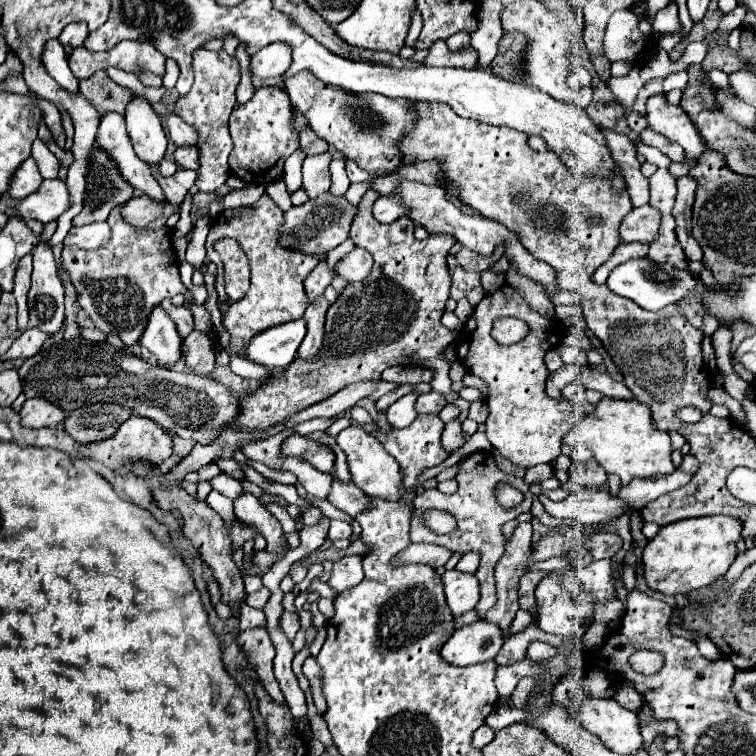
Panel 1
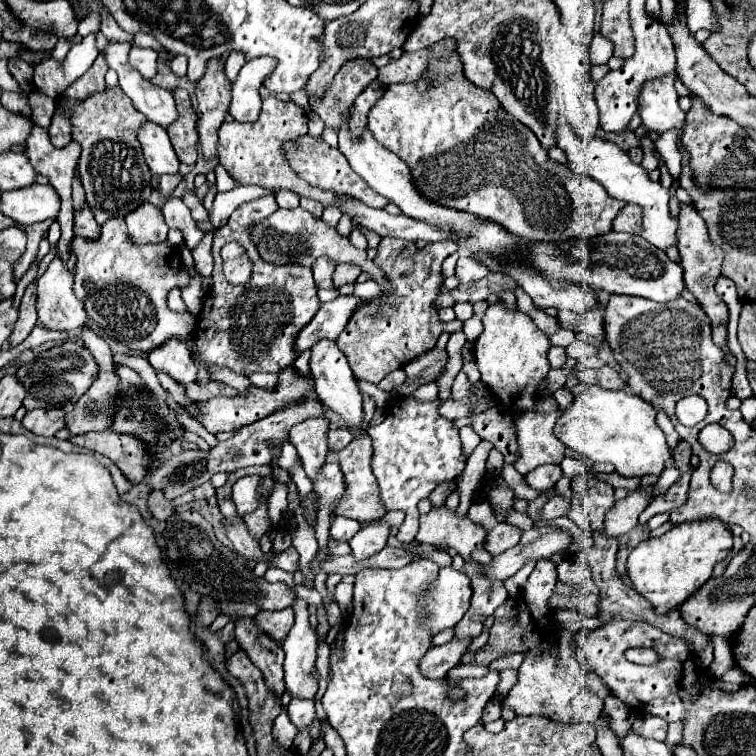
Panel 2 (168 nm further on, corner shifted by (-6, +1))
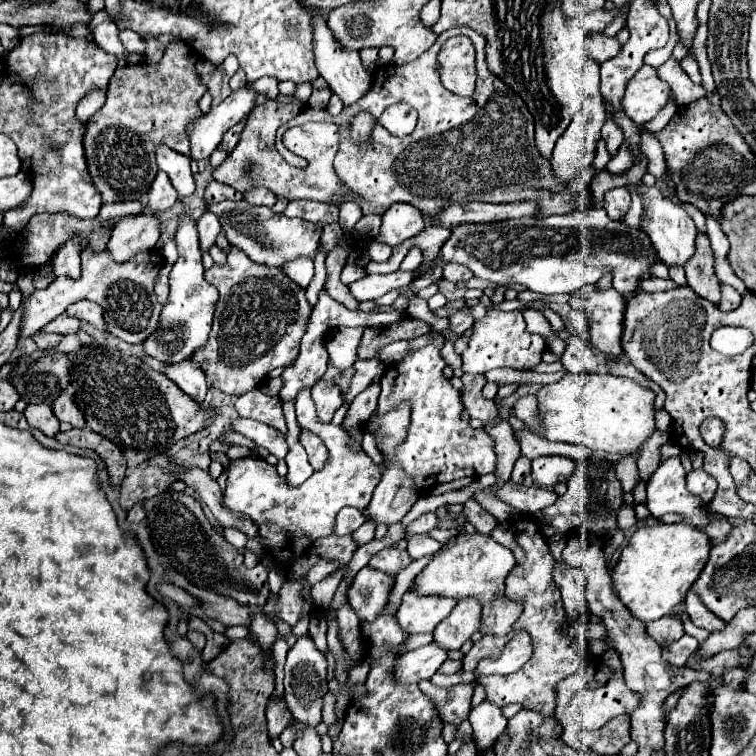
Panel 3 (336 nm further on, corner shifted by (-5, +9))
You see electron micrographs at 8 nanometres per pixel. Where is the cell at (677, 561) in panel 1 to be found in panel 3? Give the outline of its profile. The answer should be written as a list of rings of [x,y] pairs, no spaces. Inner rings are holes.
[[[660,523],[642,527],[622,549],[620,559],[612,571],[612,581],[620,601],[640,621],[656,621],[670,615],[674,607],[686,597],[690,585],[698,579],[712,549],[712,539],[704,529],[688,523]]]

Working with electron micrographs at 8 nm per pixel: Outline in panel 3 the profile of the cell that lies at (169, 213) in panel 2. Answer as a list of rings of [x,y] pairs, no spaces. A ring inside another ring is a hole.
[[[188,213],[178,215],[178,231],[176,231],[176,245],[178,245],[178,261],[172,265],[170,271],[170,295],[168,303],[162,311],[162,321],[156,333],[152,333],[144,341],[146,355],[154,357],[160,363],[176,363],[182,359],[190,359],[192,353],[206,345],[214,305],[218,301],[218,291],[204,279],[202,267],[202,249],[198,247],[198,229],[194,219]]]

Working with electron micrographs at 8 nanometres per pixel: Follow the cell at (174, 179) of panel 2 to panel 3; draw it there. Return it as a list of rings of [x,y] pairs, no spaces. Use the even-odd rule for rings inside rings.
[[[158,171],[150,191],[148,191],[148,207],[158,213],[158,211],[166,211],[174,205],[174,201],[178,199],[178,193],[174,191],[174,187],[170,187],[170,179],[166,179],[166,175],[162,175],[162,171]]]

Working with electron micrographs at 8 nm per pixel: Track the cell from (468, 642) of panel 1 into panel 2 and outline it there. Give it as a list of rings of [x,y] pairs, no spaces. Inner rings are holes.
[[[451,639],[445,645],[431,647],[421,657],[421,673],[427,679],[443,679],[451,667],[459,665],[459,659],[467,653],[469,643],[469,639]]]

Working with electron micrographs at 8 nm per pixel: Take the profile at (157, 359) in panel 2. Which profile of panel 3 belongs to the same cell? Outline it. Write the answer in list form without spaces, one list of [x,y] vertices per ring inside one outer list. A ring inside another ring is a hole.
[[[184,359],[182,363],[172,363],[170,367],[162,367],[162,373],[170,377],[186,395],[190,395],[196,401],[204,401],[208,383],[204,379],[204,371],[192,363],[190,359]]]

